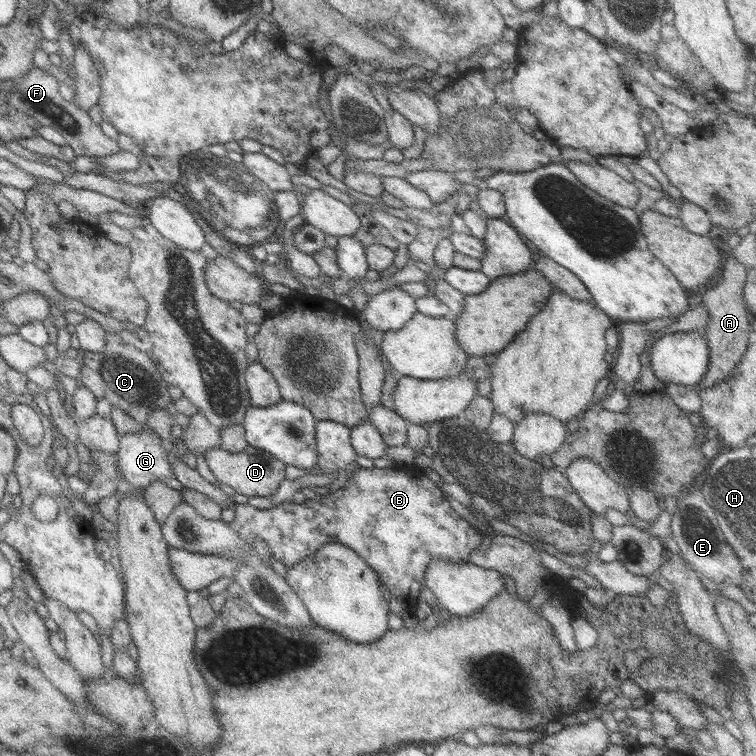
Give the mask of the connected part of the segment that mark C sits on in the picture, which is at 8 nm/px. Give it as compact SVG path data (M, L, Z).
M108 333L106 346L102 352L83 351L80 384L94 393L97 400L106 398L112 407L120 407L144 425L150 412L164 409L172 401L168 393L168 384L159 372L154 375L144 370L144 354L135 346L125 343L120 333Z

